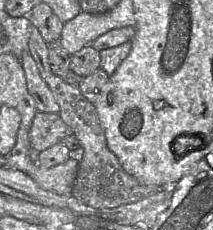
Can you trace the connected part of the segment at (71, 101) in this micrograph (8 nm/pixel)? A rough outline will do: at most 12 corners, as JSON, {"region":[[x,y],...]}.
{"region":[[34,25],[29,52],[84,149],[72,195],[95,208],[138,202],[163,187],[127,173],[96,106],[55,75]]}

